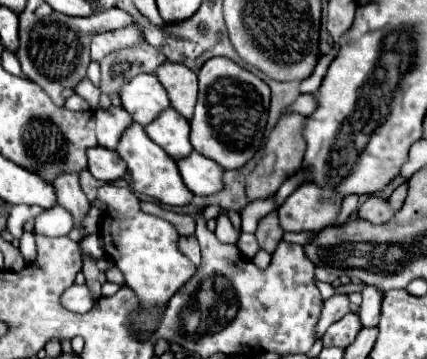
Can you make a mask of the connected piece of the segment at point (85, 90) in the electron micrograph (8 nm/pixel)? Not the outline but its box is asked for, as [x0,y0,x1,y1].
[74,78,100,108]

